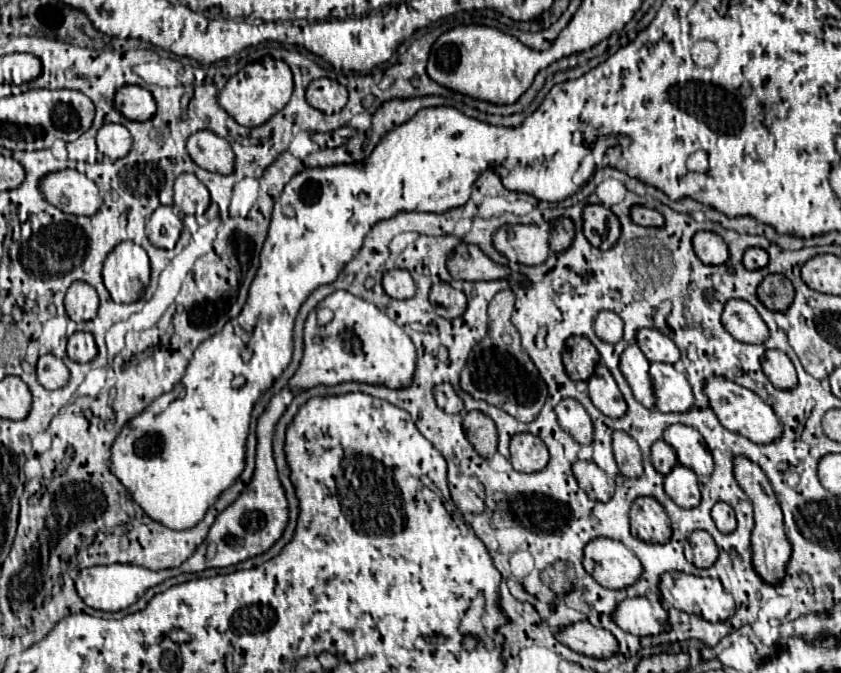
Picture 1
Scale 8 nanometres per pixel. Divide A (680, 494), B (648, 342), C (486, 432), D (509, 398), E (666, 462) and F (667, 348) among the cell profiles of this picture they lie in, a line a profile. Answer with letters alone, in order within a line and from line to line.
A
B F
C
D
E

